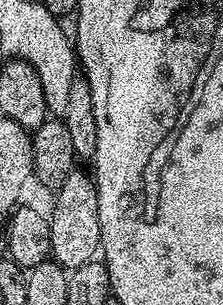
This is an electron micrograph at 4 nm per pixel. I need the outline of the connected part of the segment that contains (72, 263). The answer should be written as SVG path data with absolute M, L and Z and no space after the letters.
M80 167L73 168L71 173L55 190L56 202L50 212L50 247L51 260L63 265L71 271L82 267L87 261L93 260L101 252L100 224L98 223L98 195L96 182L91 172L83 173Z

